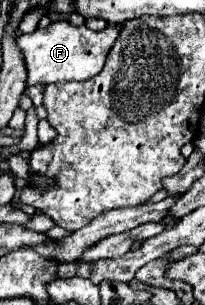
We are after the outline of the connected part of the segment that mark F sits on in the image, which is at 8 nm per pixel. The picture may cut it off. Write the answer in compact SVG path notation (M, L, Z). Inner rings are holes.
M66 20L52 22L48 28L38 28L34 34L22 34L16 38L28 68L28 86L52 84L66 80L94 78L102 68L108 52L112 50L122 24L108 24L104 30L94 32L86 26L72 26ZM56 78L56 80L52 80Z

